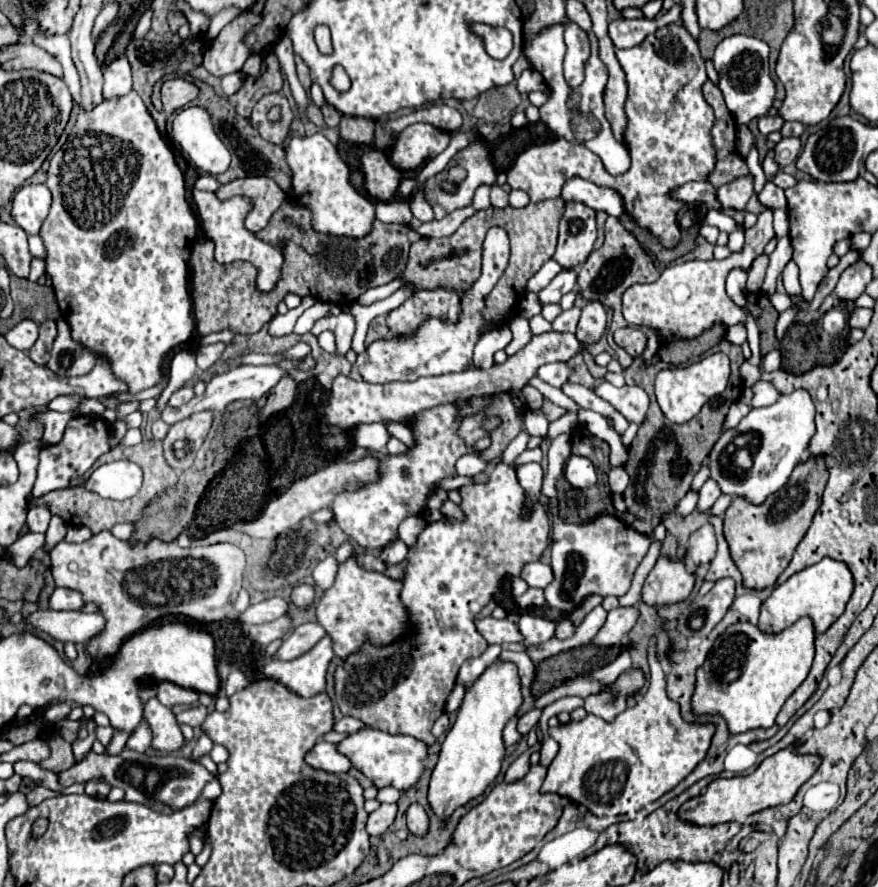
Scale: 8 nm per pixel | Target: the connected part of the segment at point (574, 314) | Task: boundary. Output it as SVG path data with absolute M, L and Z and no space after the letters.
M574 306L570 310L564 310L554 322L552 322L552 328L554 332L574 332L576 330L576 324L578 324L578 318L580 318L580 310Z

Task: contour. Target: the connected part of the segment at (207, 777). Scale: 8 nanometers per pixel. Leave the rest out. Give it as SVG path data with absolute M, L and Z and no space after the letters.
M124 748L120 754L96 754L90 750L82 760L78 760L72 768L64 770L58 774L60 786L70 786L70 784L86 784L90 780L102 780L110 786L122 788L124 798L154 806L154 804L164 804L170 806L172 810L186 808L198 800L202 794L204 786L214 778L200 762L194 762L192 758L180 758L180 756L152 756L152 754L140 754L130 748Z

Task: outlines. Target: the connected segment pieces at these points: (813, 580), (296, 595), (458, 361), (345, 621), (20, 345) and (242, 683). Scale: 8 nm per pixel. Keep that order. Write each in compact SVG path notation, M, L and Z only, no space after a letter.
M822 558L818 564L792 574L784 584L772 590L772 594L762 604L758 626L764 628L764 632L782 632L784 628L792 626L798 618L810 616L814 620L816 632L822 634L832 626L832 622L838 616L842 616L852 592L854 592L854 576L848 564L832 558Z
M298 584L294 586L290 598L292 598L292 604L298 608L298 610L308 610L312 604L314 604L314 586L308 586L308 584Z
M484 252L484 264L482 264L482 276L462 294L460 300L460 316L456 322L450 322L446 318L426 318L414 334L400 334L392 338L378 338L374 340L362 354L358 354L352 378L354 380L366 380L366 382L410 382L420 376L438 376L448 372L462 372L472 366L472 350L476 342L484 334L484 308L486 308L486 294L494 288L496 280L502 274L502 256L498 252Z
M352 554L346 562L340 564L336 580L332 588L328 588L322 600L316 606L318 622L334 640L334 654L338 658L346 658L356 652L364 640L372 640L374 644L388 644L406 630L406 612L398 598L400 580L386 578L384 574L370 572L358 566L356 554Z
M22 320L22 322L18 322L12 330L8 330L4 338L6 338L8 344L14 346L16 350L26 352L26 350L32 348L32 344L34 344L36 338L38 338L38 326L36 326L36 322L32 322L32 320Z
M234 668L232 672L230 672L230 676L228 676L228 680L226 680L226 694L228 696L232 696L234 692L238 692L238 690L242 690L242 688L246 688L248 686L248 678L244 676L244 672L242 670L238 670L238 668Z

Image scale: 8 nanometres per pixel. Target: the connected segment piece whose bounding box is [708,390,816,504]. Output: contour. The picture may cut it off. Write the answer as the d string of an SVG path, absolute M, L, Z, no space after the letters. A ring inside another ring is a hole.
M794 390L792 394L780 394L780 398L772 404L772 406L764 406L764 408L752 408L736 428L726 430L720 440L714 444L712 452L710 452L710 468L712 474L710 478L714 478L722 492L730 494L730 496L744 496L748 498L752 504L762 504L766 500L766 496L770 496L772 492L776 492L778 488L782 488L788 480L788 476L792 474L792 468L802 460L802 454L810 442L810 438L814 436L814 402L810 398L810 394L806 390ZM740 434L756 434L760 444L756 448L756 452L752 454L752 468L744 470L742 476L734 476L728 474L720 462L722 450Z

